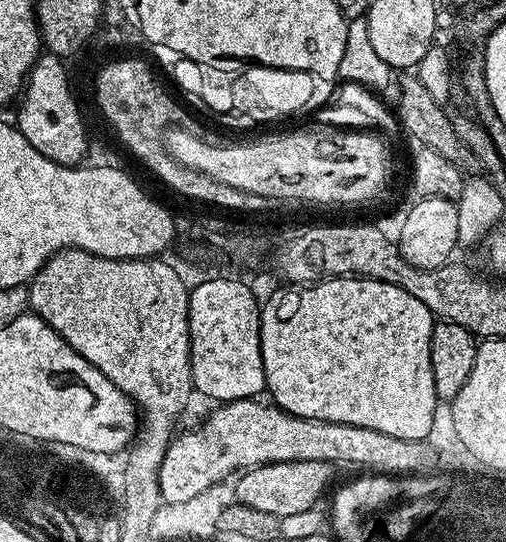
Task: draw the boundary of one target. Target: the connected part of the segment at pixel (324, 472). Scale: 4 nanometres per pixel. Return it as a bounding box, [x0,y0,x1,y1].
[236,461,338,519]

